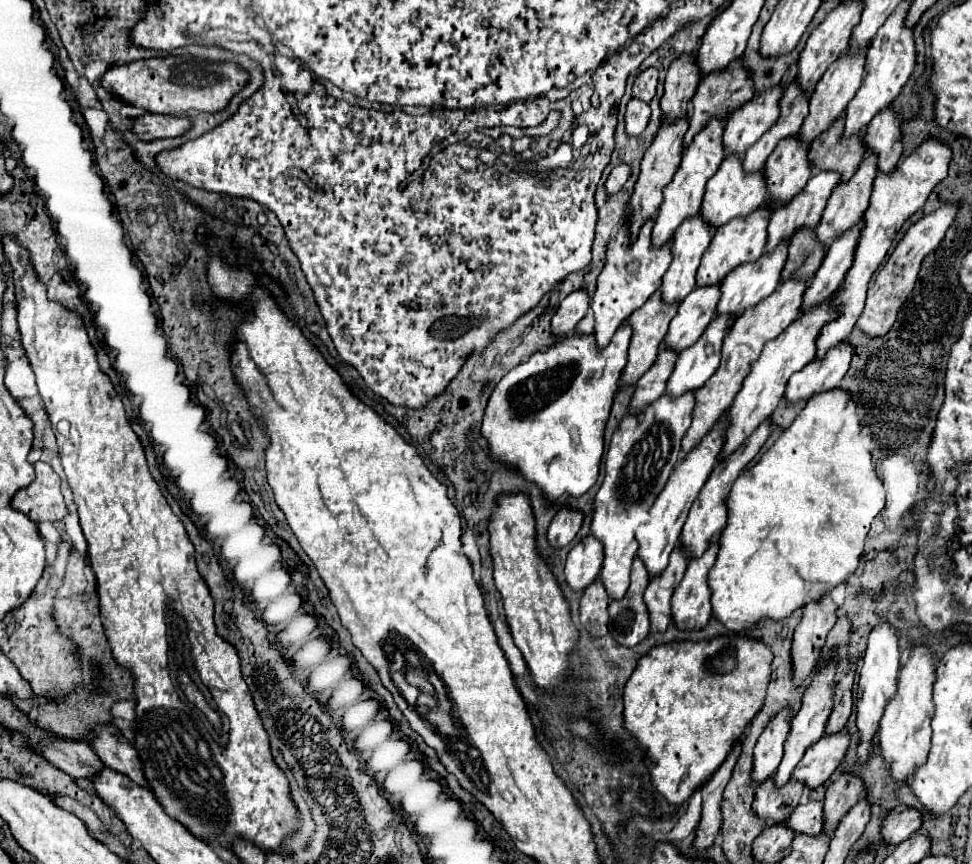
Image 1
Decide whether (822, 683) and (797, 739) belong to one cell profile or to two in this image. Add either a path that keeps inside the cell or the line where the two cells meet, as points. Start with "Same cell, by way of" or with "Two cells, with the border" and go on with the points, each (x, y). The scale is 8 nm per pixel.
Same cell, by way of (803, 728), (800, 737)

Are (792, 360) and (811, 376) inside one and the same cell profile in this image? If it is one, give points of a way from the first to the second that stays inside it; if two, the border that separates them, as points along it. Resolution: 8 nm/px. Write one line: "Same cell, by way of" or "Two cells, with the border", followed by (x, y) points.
Two cells, with the border (784, 398), (790, 377), (793, 377), (794, 373), (805, 369), (806, 365), (809, 365), (815, 358)

